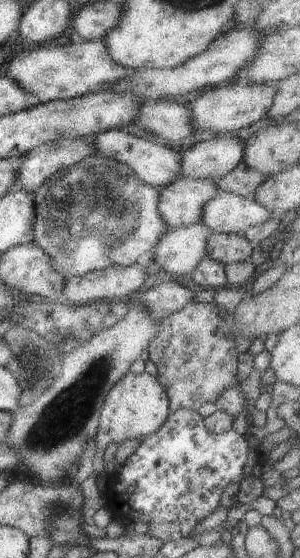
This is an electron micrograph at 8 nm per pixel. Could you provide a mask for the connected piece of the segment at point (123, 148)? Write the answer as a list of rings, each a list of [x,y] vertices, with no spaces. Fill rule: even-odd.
[[[121,129],[101,132],[94,138],[94,151],[102,157],[115,159],[127,165],[134,176],[141,182],[154,187],[167,186],[177,177],[182,176],[182,154],[163,145],[133,136]]]

